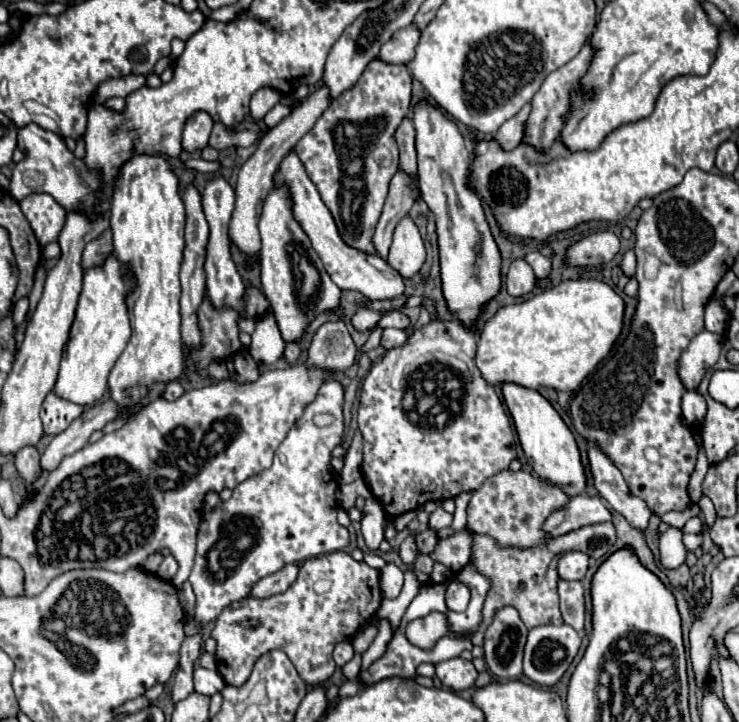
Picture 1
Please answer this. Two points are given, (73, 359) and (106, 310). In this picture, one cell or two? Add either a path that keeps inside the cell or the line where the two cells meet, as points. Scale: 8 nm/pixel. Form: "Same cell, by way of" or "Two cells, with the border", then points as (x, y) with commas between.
Same cell, by way of (87, 355), (90, 325)

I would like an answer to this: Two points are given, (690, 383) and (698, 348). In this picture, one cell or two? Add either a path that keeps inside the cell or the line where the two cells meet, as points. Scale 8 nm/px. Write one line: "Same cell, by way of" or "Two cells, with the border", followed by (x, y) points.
Same cell, by way of (692, 366)

